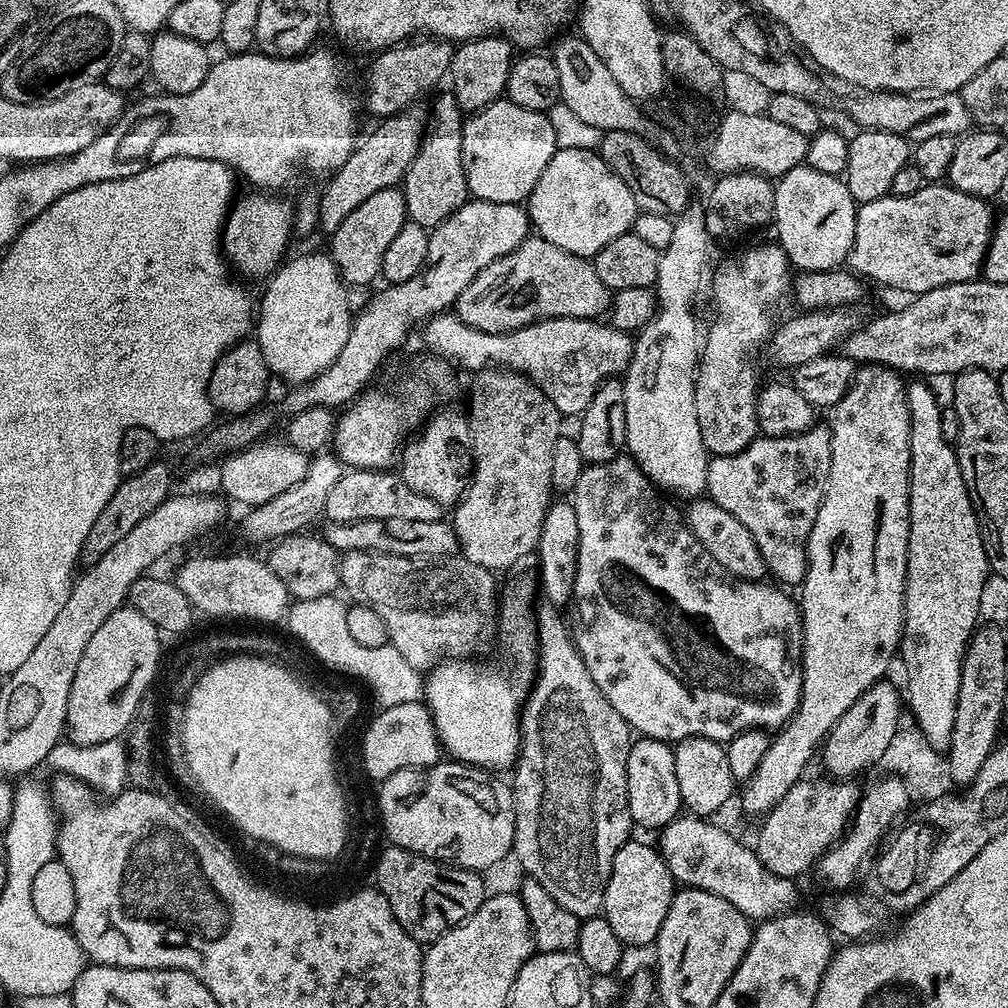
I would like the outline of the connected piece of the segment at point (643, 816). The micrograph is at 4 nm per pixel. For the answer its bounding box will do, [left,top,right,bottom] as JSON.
[626,738,682,830]

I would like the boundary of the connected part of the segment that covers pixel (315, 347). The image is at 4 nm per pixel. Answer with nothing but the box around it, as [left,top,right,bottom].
[254,252,354,387]

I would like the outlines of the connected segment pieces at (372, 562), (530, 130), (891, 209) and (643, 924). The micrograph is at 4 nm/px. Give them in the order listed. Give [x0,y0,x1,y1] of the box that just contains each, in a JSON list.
[[340,552,498,674],[462,98,557,205],[846,182,994,294],[602,839,678,946]]

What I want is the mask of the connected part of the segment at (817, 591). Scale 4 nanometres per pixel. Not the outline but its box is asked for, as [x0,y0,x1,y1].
[740,366,910,818]

